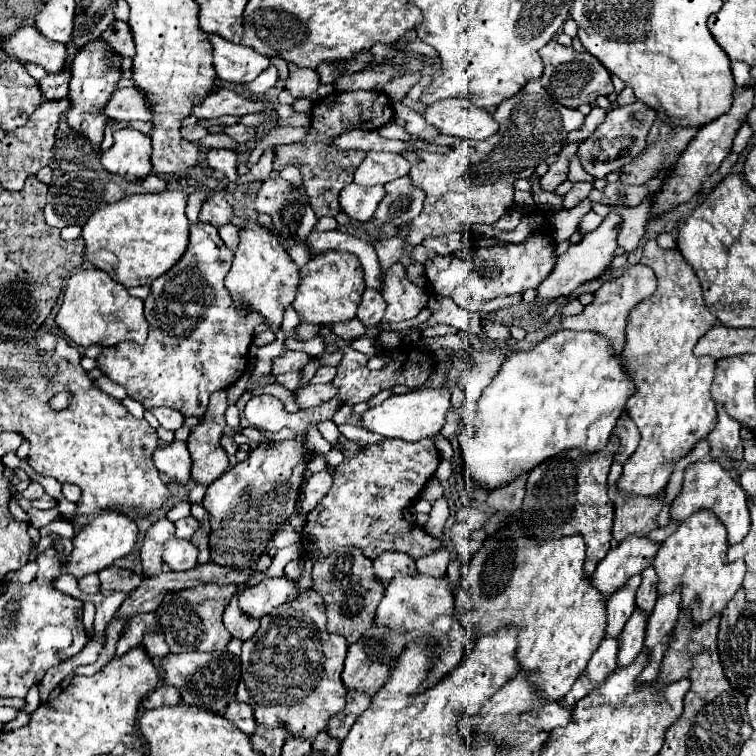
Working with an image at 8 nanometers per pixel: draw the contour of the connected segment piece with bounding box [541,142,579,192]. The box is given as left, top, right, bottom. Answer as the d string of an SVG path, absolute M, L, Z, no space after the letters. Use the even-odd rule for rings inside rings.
M571 142L565 144L563 150L559 152L557 160L555 160L553 164L549 164L547 174L541 176L541 186L543 186L545 190L553 192L561 182L567 180L567 174L569 174L569 162L571 162L571 158L577 156L577 148L579 148L579 142L575 142L575 144L571 144Z

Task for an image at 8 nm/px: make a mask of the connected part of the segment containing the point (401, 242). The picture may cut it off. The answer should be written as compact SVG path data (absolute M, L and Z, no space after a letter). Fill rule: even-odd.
M399 232L397 236L389 238L389 240L381 240L375 250L377 250L377 256L379 256L379 262L381 262L381 274L385 272L385 268L389 268L389 264L397 262L403 254L403 246L405 246L405 234Z

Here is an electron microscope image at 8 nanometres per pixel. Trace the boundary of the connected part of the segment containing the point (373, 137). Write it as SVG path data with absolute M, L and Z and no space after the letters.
M349 130L349 132L341 132L339 136L335 136L331 140L331 144L339 150L363 150L363 152L371 152L371 150L387 150L387 152L405 152L411 150L405 142L401 140L387 140L383 136L379 136L379 132L371 130Z

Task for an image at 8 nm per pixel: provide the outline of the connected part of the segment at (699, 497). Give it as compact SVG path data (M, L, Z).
M707 460L707 462L695 462L689 464L685 468L685 480L683 480L683 490L681 494L673 500L671 506L671 516L681 522L685 518L689 518L689 514L693 514L695 510L713 510L717 514L717 518L725 524L727 528L727 536L729 536L729 544L741 542L751 526L749 520L749 508L747 508L747 494L745 490L731 478L731 472L725 470L717 460Z

